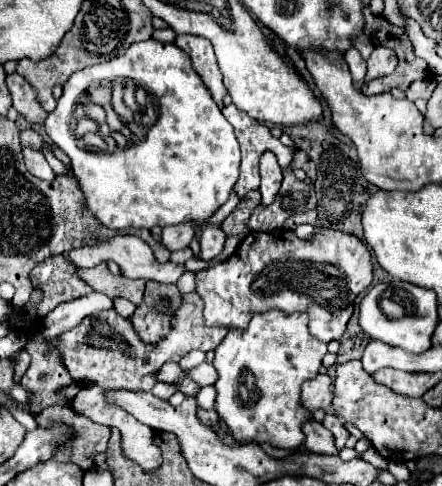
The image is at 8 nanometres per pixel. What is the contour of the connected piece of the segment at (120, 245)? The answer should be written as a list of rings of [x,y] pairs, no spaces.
[[[113,236],[109,238],[107,242],[101,242],[99,246],[89,246],[89,248],[77,248],[63,254],[67,260],[71,261],[75,266],[79,268],[93,268],[101,262],[107,262],[107,260],[113,260],[119,264],[121,268],[121,274],[127,276],[127,278],[143,278],[143,280],[155,280],[155,282],[161,282],[161,284],[175,284],[179,280],[179,276],[183,274],[183,264],[173,264],[173,262],[165,262],[165,264],[159,264],[155,258],[153,258],[153,252],[151,248],[137,236]]]

